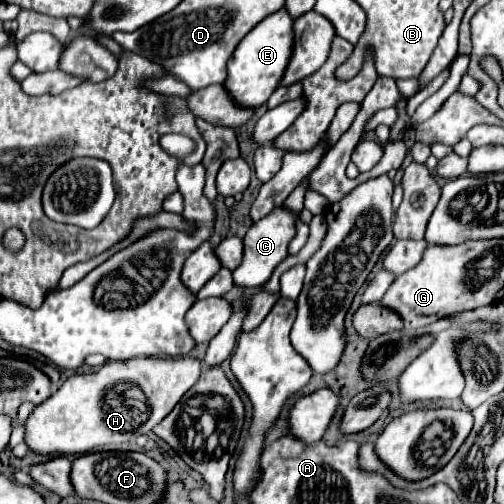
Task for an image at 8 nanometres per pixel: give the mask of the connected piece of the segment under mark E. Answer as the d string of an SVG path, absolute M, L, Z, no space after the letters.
M278 10L270 14L270 18L264 18L238 44L238 48L234 50L228 62L228 78L224 86L228 88L228 92L234 96L238 104L256 108L264 104L282 82L292 52L294 52L294 18L286 10Z

